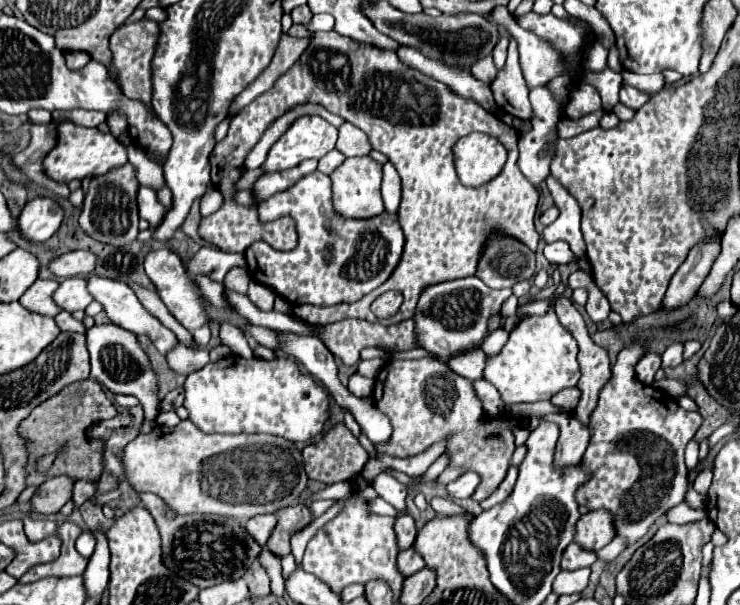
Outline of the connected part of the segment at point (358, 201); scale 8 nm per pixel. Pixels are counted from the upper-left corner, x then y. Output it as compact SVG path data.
M368 156L346 158L330 176L332 178L332 194L334 194L334 208L344 218L370 218L384 212L382 196L380 196L380 182L382 182L382 164L374 162Z

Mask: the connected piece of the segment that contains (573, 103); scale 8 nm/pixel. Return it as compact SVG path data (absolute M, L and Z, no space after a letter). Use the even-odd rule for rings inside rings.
M580 82L570 92L570 100L568 100L568 106L566 106L564 114L570 120L580 120L582 116L586 116L590 112L596 112L600 108L602 108L602 102L600 102L600 94L596 92L596 88Z

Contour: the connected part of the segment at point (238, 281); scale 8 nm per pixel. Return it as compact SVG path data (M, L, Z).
M232 268L226 278L224 278L224 286L232 292L238 292L238 294L244 294L246 288L248 288L248 274L244 268Z

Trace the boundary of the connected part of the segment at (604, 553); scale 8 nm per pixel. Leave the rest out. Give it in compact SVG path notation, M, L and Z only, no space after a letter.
M614 538L608 546L604 546L604 548L600 550L600 560L602 560L602 562L612 562L622 550L624 550L624 540L622 540L622 538Z

